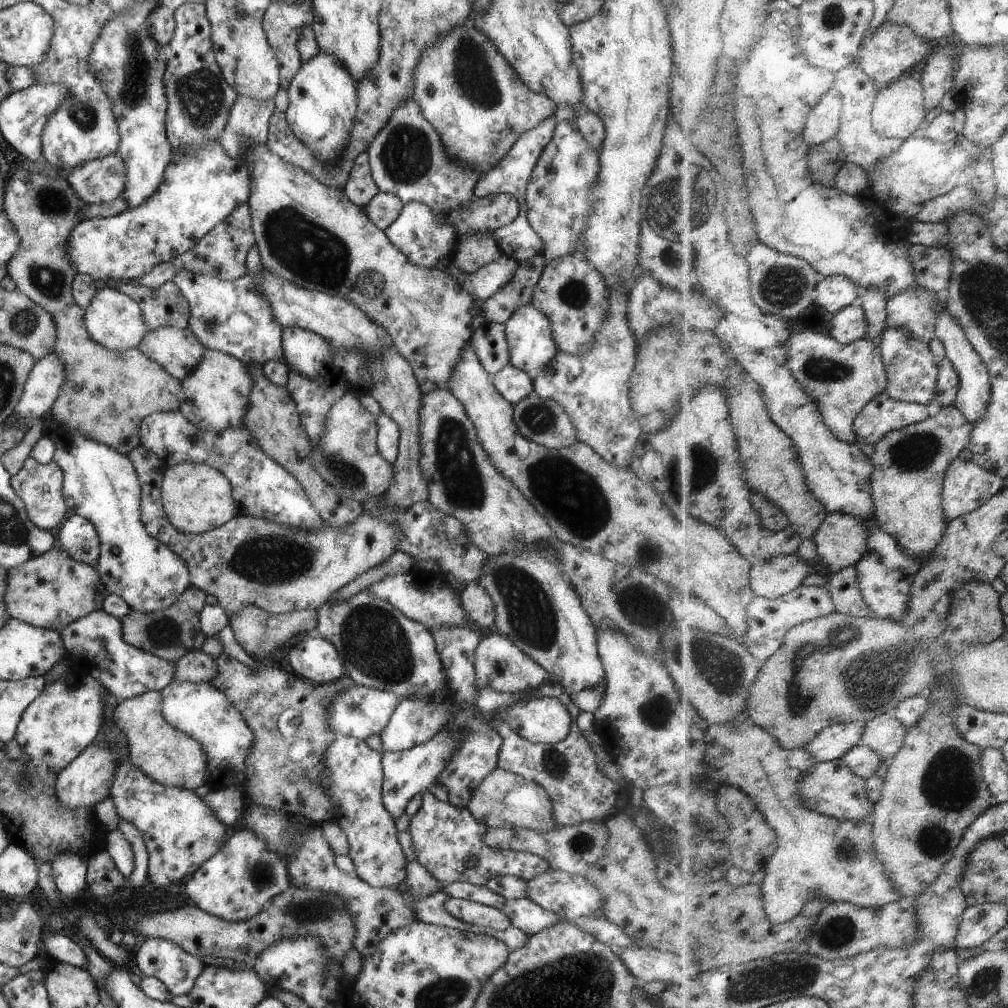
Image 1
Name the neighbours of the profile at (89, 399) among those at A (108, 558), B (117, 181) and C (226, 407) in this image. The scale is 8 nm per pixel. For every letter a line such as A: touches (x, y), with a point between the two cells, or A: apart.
A: touches (84, 436)
B: touches (74, 192)
C: touches (177, 395)

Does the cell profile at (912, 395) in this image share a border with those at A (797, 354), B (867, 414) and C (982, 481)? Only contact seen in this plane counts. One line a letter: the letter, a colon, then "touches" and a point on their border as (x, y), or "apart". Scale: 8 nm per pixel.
A: touches (885, 368)
B: touches (904, 401)
C: apart

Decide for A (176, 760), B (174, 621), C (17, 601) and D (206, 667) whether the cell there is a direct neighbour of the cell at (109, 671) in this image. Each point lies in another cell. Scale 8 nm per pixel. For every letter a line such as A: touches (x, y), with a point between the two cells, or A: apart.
A: touches (138, 694)
B: touches (139, 648)
C: touches (78, 618)
D: touches (174, 670)

